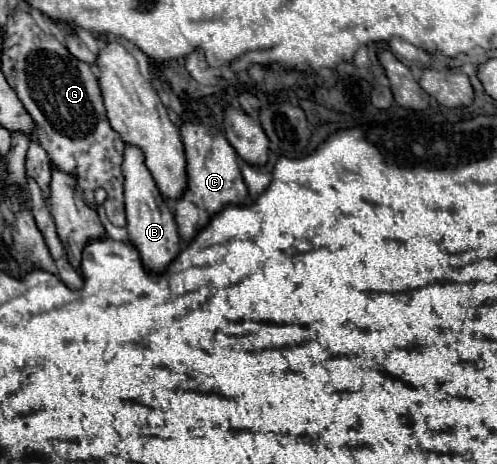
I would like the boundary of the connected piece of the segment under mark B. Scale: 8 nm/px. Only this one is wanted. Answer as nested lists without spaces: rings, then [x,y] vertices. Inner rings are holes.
[[[126,145],[122,173],[124,173],[126,219],[128,219],[130,241],[138,247],[146,269],[150,269],[152,273],[160,273],[180,253],[180,237],[178,237],[178,227],[176,227],[174,215],[170,211],[170,203],[162,197],[148,167],[144,165],[144,155],[142,155],[140,147]]]

